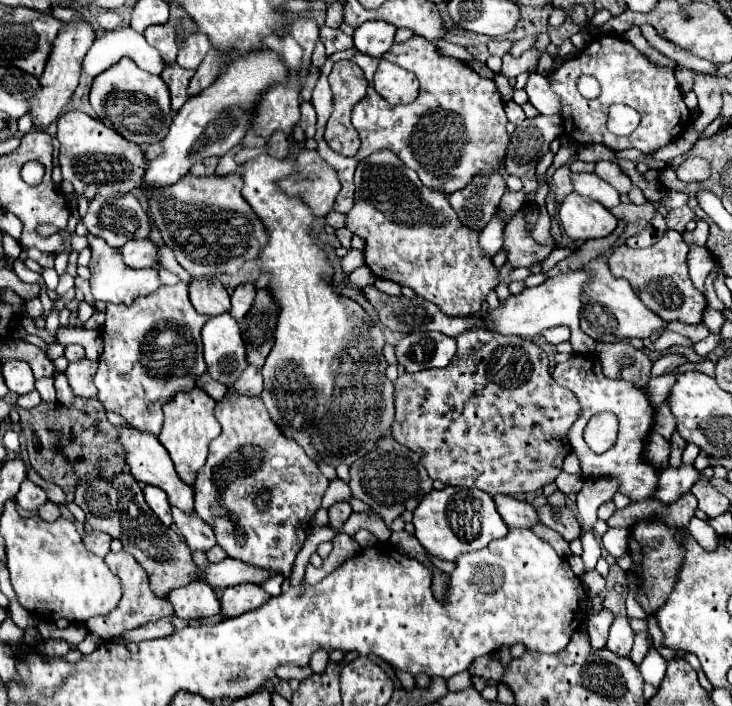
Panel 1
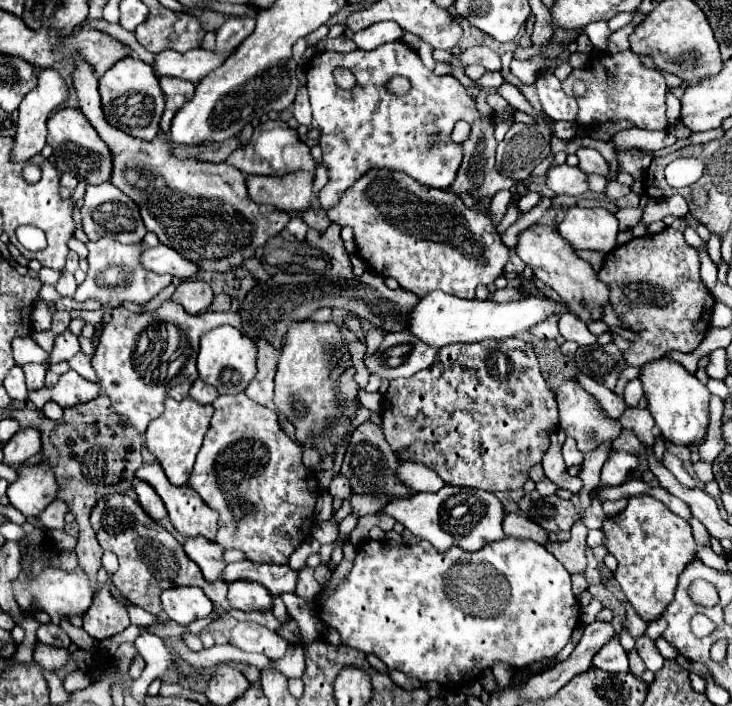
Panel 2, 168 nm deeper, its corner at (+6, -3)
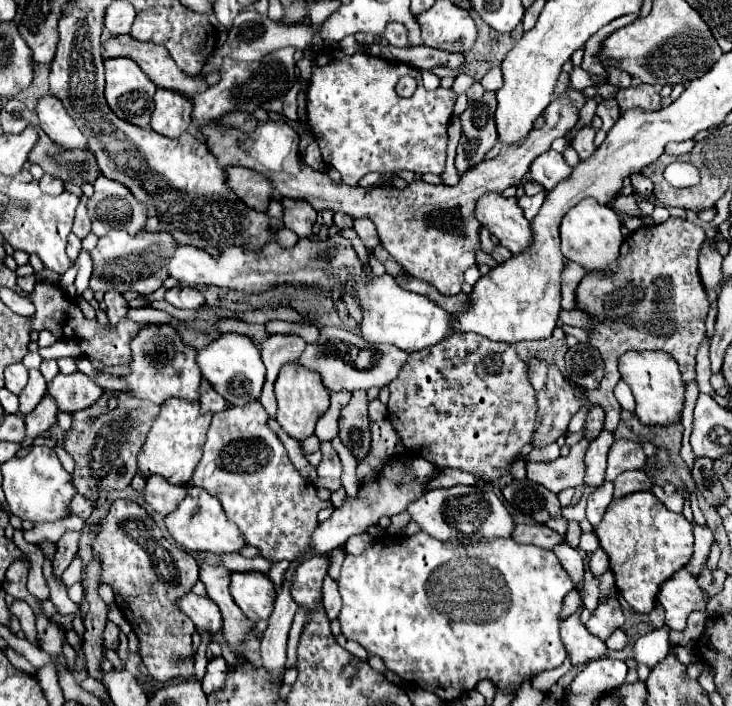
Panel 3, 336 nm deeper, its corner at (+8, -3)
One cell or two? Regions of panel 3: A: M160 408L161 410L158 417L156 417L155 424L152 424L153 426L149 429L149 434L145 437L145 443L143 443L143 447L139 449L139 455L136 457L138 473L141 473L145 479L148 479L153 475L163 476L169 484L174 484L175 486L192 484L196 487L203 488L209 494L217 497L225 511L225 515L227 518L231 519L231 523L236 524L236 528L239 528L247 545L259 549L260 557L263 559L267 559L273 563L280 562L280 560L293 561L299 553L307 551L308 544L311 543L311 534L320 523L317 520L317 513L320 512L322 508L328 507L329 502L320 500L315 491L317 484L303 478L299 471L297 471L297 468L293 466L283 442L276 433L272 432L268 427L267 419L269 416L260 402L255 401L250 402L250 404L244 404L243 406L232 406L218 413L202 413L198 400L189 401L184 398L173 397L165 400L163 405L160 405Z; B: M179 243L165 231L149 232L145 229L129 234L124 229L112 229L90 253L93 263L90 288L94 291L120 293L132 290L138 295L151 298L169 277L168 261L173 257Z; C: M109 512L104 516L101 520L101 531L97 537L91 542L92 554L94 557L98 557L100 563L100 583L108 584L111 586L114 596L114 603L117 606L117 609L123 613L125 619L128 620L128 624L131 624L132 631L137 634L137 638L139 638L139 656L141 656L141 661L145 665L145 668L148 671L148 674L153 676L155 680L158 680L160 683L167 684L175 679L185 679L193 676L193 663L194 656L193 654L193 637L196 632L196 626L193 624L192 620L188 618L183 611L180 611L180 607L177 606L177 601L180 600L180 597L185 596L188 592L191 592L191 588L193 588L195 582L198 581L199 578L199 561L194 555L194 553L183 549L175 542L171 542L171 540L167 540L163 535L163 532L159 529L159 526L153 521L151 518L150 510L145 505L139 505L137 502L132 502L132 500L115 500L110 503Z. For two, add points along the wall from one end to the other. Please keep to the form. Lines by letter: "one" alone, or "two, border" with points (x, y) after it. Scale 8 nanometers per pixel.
A: two, border (213, 413), (205, 433), (202, 453), (192, 471), (190, 483)
B: one
C: one

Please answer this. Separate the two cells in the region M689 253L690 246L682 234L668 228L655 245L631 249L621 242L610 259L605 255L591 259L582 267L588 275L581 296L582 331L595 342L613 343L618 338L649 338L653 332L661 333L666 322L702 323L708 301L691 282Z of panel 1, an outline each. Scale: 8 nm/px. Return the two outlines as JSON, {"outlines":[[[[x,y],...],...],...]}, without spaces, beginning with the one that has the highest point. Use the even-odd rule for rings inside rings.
{"outlines":[[[[668,228],[663,237],[644,249],[627,247],[623,242],[616,245],[613,255],[608,259],[611,273],[631,284],[636,296],[660,319],[665,322],[698,325],[703,322],[704,310],[708,301],[704,292],[691,282],[688,268],[690,246],[681,233]]],[[[605,255],[591,259],[582,270],[586,271],[588,281],[584,282],[581,296],[580,328],[595,342],[613,343],[626,337],[643,340],[653,332],[663,331],[665,320],[645,307],[628,281],[611,273]]]]}

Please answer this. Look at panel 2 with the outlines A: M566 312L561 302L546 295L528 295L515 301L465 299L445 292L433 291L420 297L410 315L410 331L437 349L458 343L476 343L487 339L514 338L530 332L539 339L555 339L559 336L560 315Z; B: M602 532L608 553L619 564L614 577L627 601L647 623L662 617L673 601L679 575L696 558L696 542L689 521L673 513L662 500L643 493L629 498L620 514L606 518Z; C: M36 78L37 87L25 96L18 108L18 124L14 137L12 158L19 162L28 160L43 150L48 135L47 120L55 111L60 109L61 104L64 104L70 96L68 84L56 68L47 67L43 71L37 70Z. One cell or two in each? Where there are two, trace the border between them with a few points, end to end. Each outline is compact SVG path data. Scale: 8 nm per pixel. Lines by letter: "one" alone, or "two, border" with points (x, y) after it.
A: two, border (558, 316), (555, 314), (547, 317), (534, 325), (530, 331)
B: one
C: one

